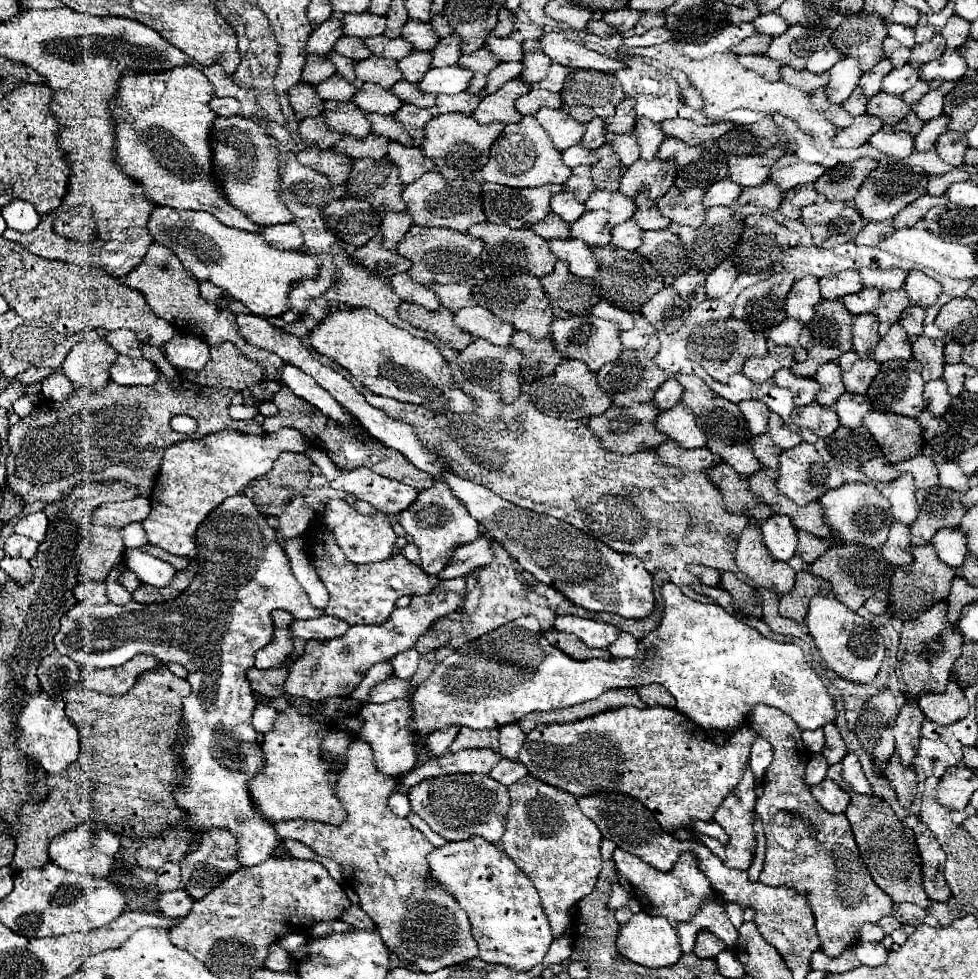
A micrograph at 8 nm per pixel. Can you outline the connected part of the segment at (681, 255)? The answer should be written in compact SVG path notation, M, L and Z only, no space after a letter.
M652 230L642 234L638 254L644 256L660 276L682 276L690 272L690 258L686 258L686 244L676 230Z

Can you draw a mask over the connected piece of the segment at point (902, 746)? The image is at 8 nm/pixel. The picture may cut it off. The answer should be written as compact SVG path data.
M906 702L900 708L898 720L894 724L894 736L896 736L896 752L902 760L902 764L910 766L914 756L918 754L920 746L920 726L924 722L924 714L918 708L918 702Z

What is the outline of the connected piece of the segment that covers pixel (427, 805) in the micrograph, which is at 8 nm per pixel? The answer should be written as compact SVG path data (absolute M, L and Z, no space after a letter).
M450 774L424 780L408 792L412 810L448 842L482 836L498 844L506 830L510 794L504 784L486 774Z

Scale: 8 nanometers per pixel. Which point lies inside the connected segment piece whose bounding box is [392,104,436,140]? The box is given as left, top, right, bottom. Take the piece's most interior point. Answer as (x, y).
(413, 118)

